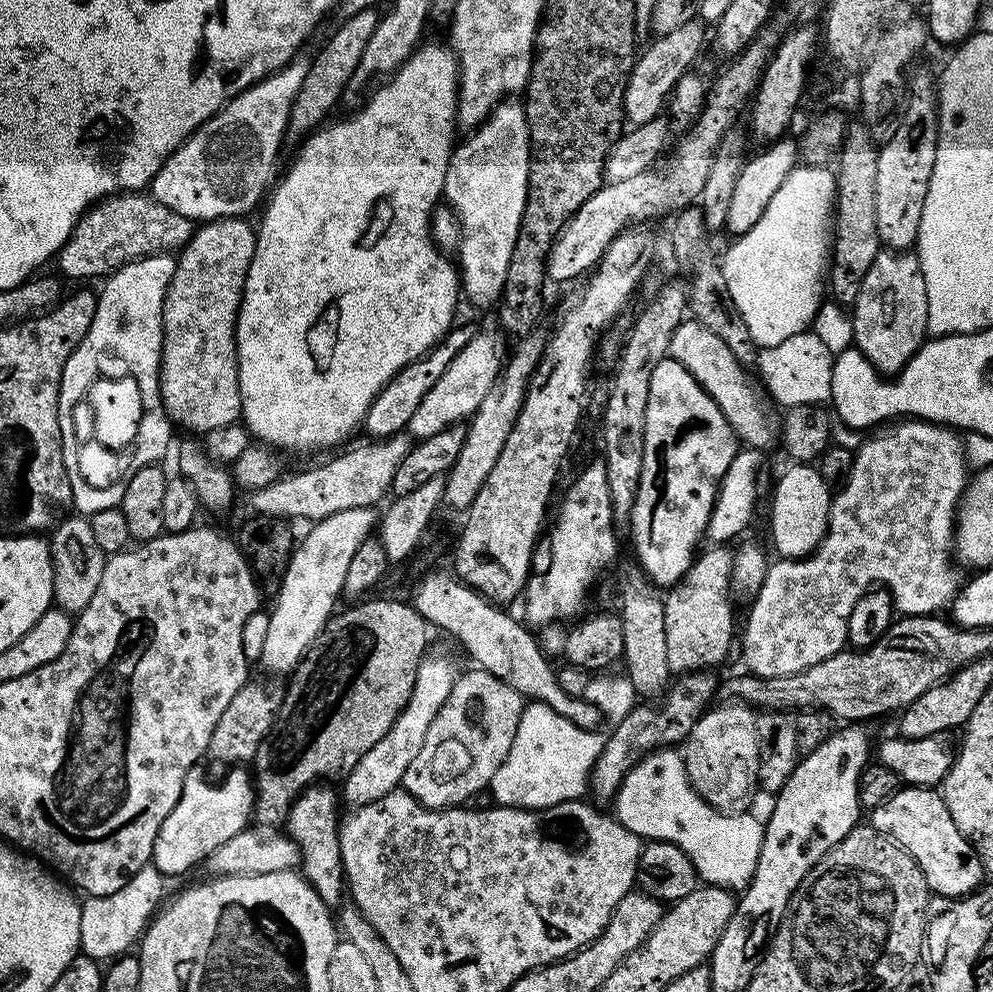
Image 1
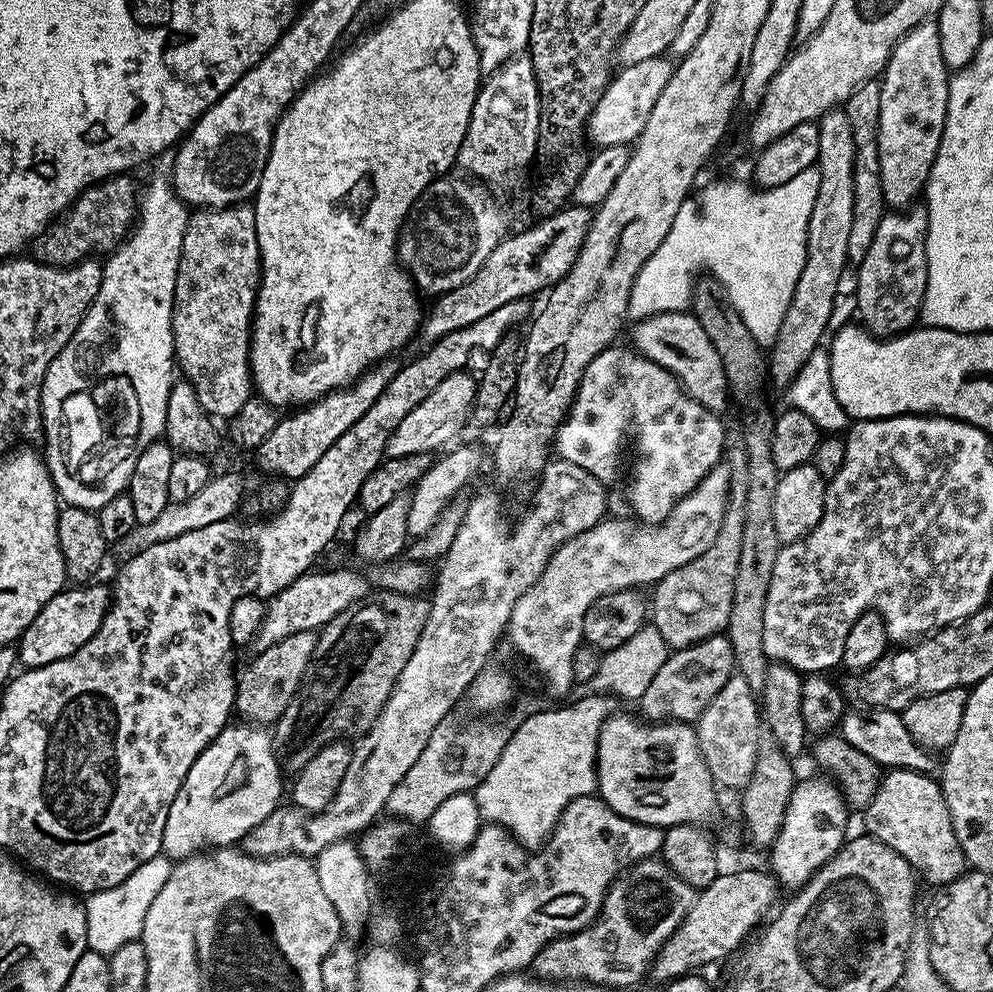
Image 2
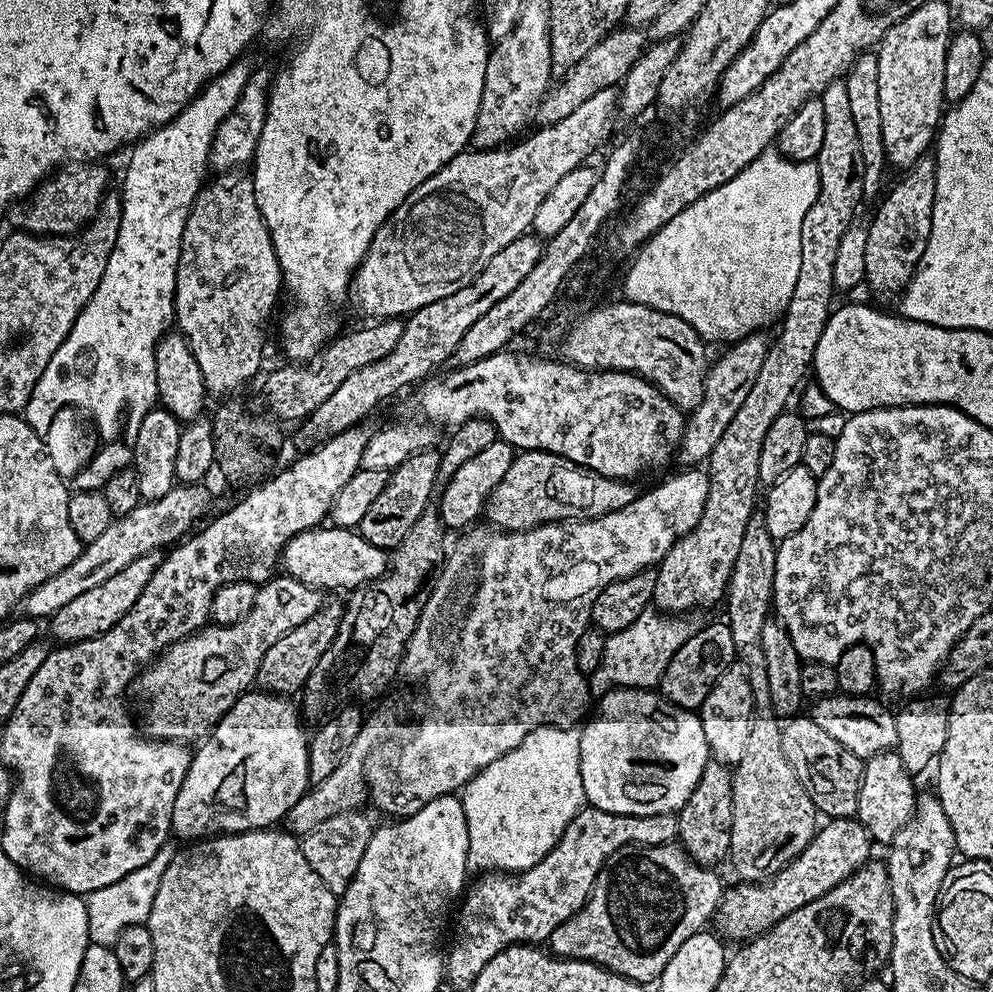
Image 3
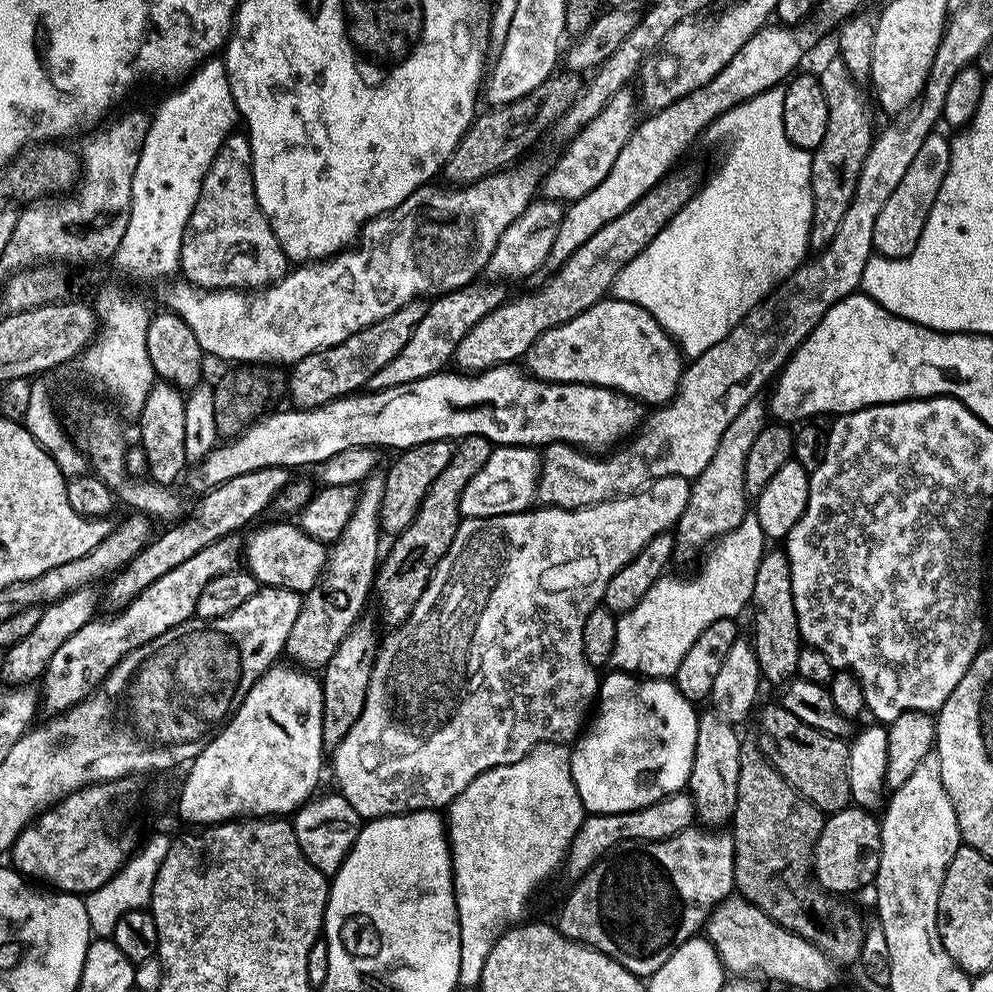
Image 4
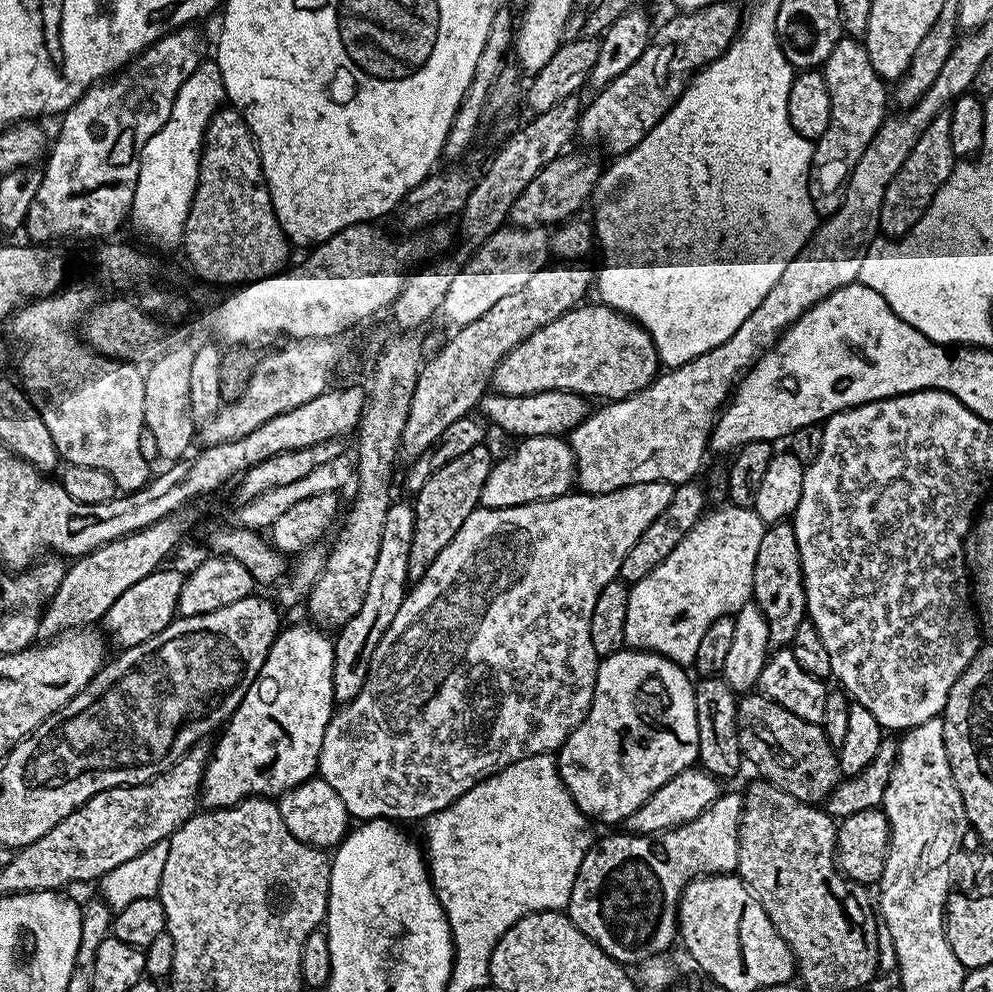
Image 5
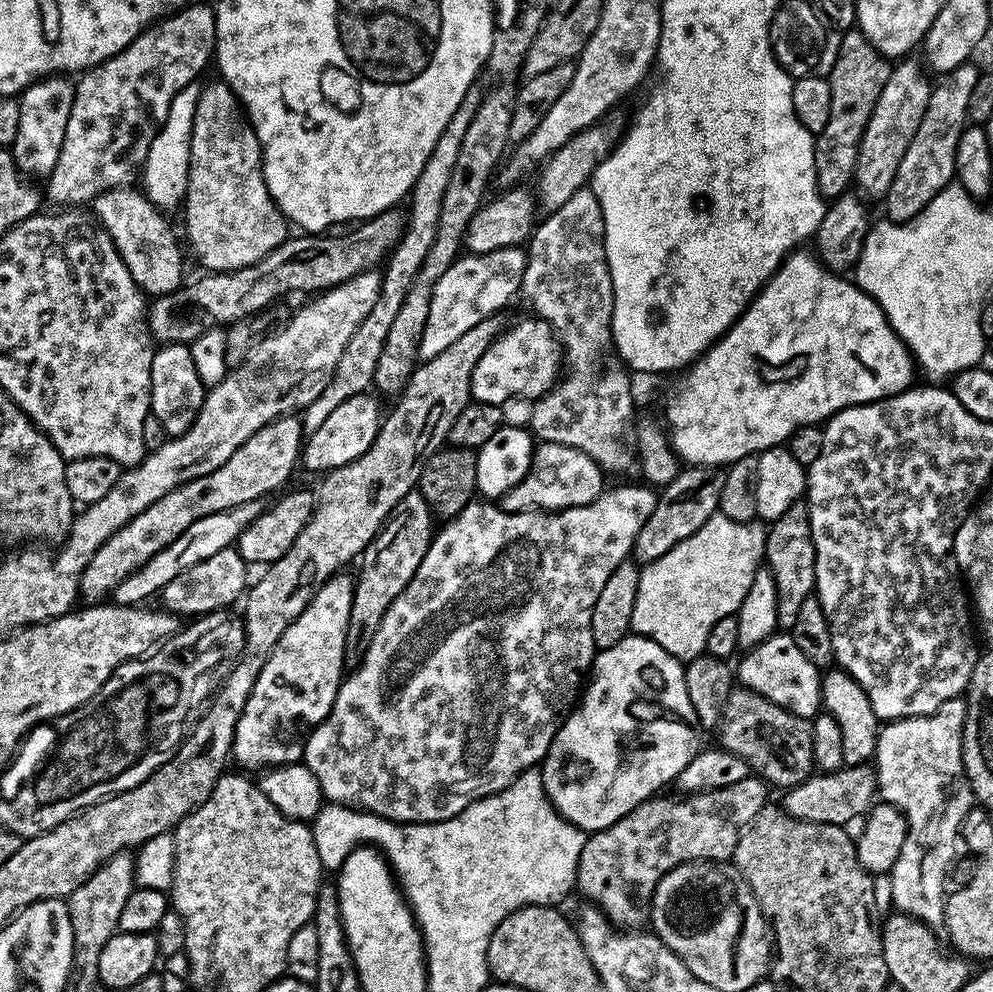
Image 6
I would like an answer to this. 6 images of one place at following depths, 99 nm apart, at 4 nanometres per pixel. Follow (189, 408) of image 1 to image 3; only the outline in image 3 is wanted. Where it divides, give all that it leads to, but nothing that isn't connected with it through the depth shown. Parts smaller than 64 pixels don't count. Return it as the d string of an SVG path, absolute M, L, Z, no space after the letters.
M251 179L236 180L233 184L208 184L201 187L200 193L194 198L190 214L186 218L186 226L182 230L182 246L178 254L178 274L176 275L176 303L174 305L174 324L180 335L188 337L188 345L198 358L198 370L202 370L202 378L206 382L209 393L217 398L228 398L239 390L243 384L248 384L256 375L259 377L260 363L264 360L264 322L276 304L276 295L282 292L282 277L278 258L274 254L272 239L268 233L266 222L258 210L258 202L254 194Z

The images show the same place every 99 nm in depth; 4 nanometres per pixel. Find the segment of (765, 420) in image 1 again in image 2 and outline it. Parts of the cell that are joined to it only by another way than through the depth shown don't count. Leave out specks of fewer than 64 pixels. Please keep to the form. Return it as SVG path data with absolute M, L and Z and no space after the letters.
M691 311L660 312L657 316L647 316L633 328L636 329L632 332L631 343L641 356L675 376L680 385L687 390L688 396L706 406L706 410L723 413L723 408L730 404L730 393L728 380L722 370L722 358L718 358L714 342L706 338L706 330L702 330L698 318L692 315Z

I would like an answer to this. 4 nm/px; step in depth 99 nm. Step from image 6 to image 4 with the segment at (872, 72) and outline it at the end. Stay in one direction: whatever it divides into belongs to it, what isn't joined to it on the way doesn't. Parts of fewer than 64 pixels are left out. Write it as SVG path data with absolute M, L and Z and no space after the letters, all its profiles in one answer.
M832 58L818 72L822 86L822 94L826 94L826 110L830 110L830 118L826 118L826 138L812 152L812 217L810 218L810 234L808 247L812 250L823 250L838 234L838 225L846 210L850 210L850 202L854 198L854 190L858 186L858 174L862 174L862 162L866 162L866 154L874 139L872 128L872 112L864 101L861 85L846 70L846 62Z

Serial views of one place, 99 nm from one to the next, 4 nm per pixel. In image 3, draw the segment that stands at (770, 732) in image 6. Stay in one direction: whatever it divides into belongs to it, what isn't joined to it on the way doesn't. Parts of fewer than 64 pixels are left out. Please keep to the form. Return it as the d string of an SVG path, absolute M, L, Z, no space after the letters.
M808 714L787 717L781 723L780 734L782 736L782 754L786 754L786 760L790 762L790 766L794 766L794 774L798 774L798 782L802 782L802 786L806 786L806 794L810 794L817 813L824 815L825 812L825 817L828 818L855 817L858 810L858 794L864 777L865 761L858 754L846 750L846 746L842 746L842 742L830 738L830 734L826 734L826 730L822 730L822 726L818 726L818 722L814 722L811 715Z

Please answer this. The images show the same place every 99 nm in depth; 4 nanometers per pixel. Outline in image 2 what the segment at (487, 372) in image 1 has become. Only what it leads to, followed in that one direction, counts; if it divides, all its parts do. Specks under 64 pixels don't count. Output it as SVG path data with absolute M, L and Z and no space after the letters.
M465 370L450 374L450 378L442 378L441 384L430 394L430 398L414 406L414 410L410 410L410 414L406 414L402 422L398 422L398 430L394 430L386 442L385 453L388 456L435 453L436 448L443 449L451 445L453 443L451 440L455 441L459 437L462 426L468 421L476 397L477 377L471 376L470 373L471 371Z

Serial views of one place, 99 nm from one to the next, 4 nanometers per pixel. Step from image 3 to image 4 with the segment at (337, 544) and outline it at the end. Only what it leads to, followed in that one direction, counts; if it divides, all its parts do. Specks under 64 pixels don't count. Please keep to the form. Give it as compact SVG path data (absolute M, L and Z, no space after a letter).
M295 523L268 524L265 528L253 527L242 544L242 560L257 585L265 588L285 588L301 594L309 592L319 580L328 560L325 541L310 538Z

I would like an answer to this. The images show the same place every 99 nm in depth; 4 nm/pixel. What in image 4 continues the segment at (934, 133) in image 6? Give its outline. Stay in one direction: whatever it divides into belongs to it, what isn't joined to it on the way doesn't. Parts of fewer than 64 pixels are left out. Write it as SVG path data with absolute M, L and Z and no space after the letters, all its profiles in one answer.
M933 134L926 138L926 142L922 142L922 147L914 157L914 162L910 162L902 182L898 182L898 187L894 189L894 194L890 194L886 206L882 206L878 222L874 222L872 246L881 257L909 256L914 246L918 246L918 238L922 238L926 218L934 206L934 198L938 198L938 190L942 190L942 178L946 178L946 170L950 166L951 149L947 135Z

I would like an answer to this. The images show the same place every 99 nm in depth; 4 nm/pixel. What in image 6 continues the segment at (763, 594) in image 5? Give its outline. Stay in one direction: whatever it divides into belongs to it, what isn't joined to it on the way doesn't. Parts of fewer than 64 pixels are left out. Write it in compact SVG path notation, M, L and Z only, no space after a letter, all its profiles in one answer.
M797 502L786 510L777 520L767 525L768 537L764 543L764 559L768 572L774 574L777 590L778 625L781 629L791 630L798 618L798 610L806 598L813 595L816 587L816 555L814 538L810 534L810 514L808 505Z

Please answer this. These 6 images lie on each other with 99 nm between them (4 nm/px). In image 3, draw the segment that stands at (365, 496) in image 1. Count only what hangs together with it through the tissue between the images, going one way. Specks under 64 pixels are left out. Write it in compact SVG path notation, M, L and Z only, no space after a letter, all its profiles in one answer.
M177 486L170 490L170 494L166 494L166 498L140 503L130 514L113 519L100 537L87 541L81 547L78 558L74 558L66 570L58 570L54 578L48 578L26 593L19 602L19 611L24 611L21 613L28 618L51 618L55 612L62 610L62 606L67 606L74 598L86 594L86 590L118 574L122 566L130 566L134 558L160 552L185 539L193 527L191 524L207 510L211 500L212 496L204 486Z

